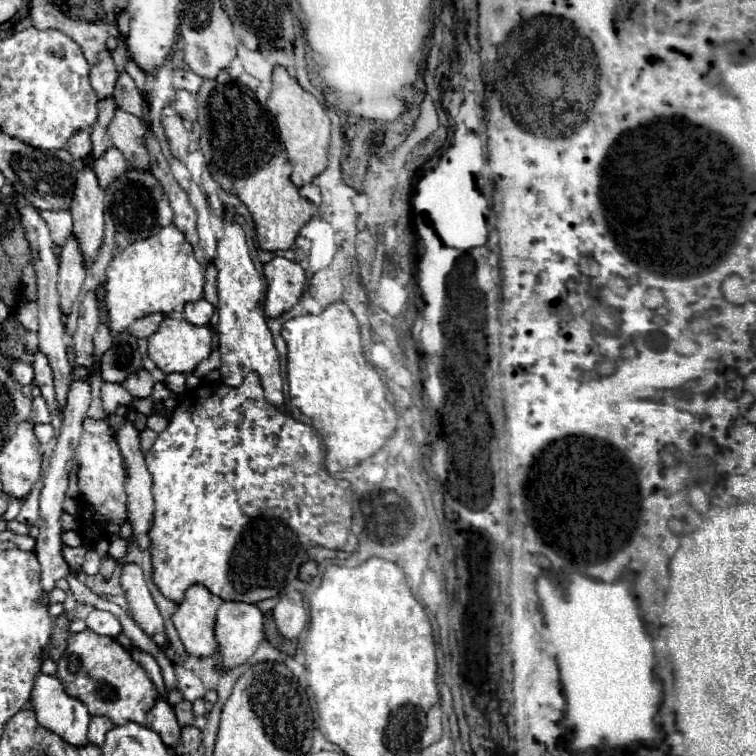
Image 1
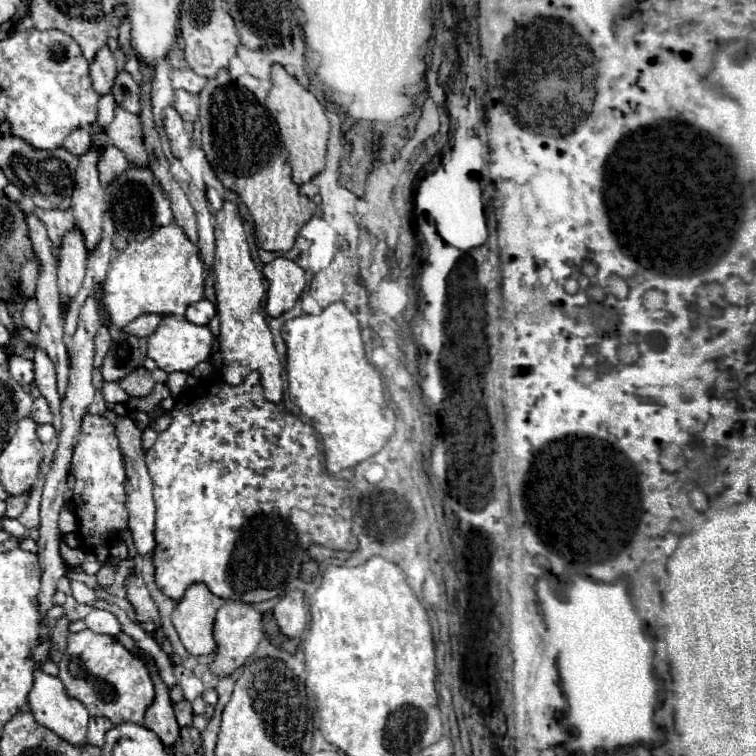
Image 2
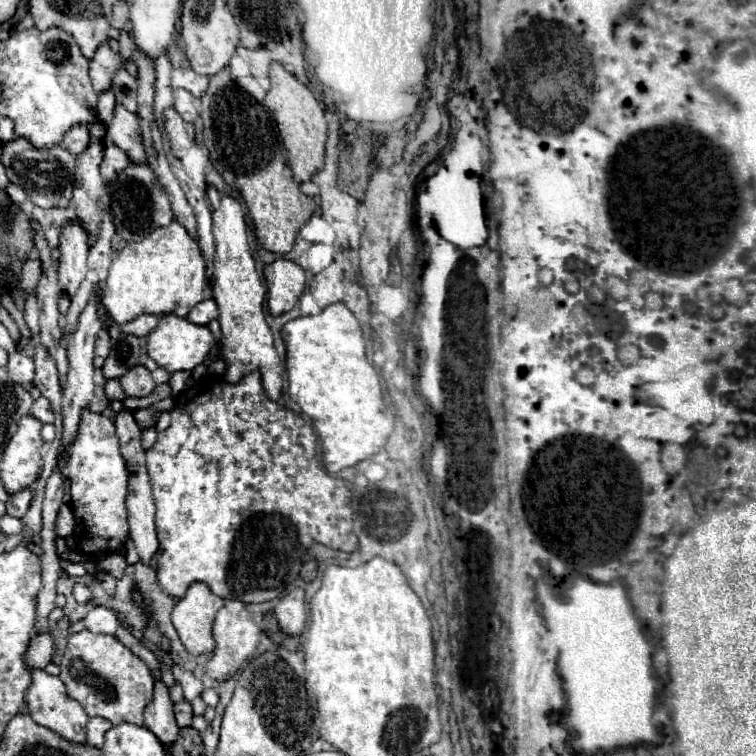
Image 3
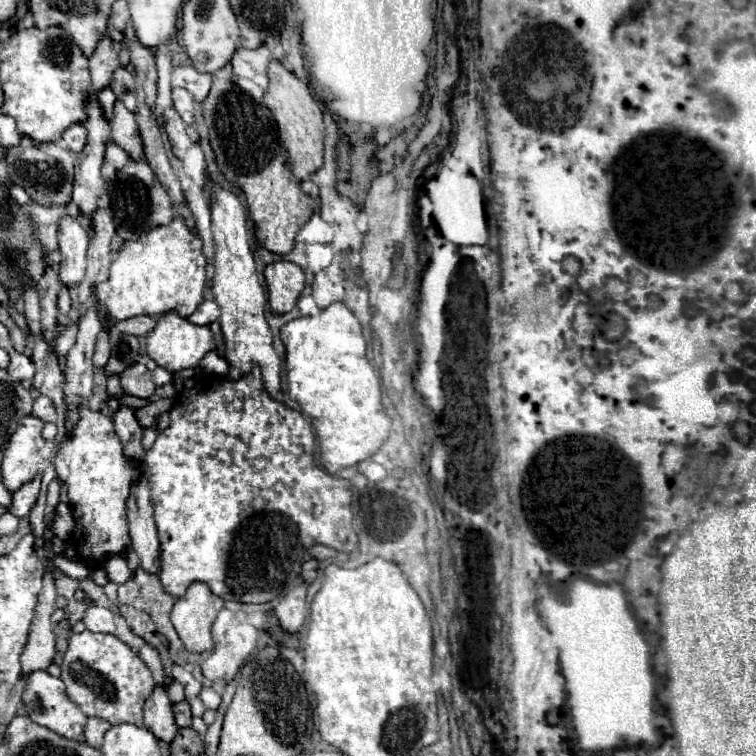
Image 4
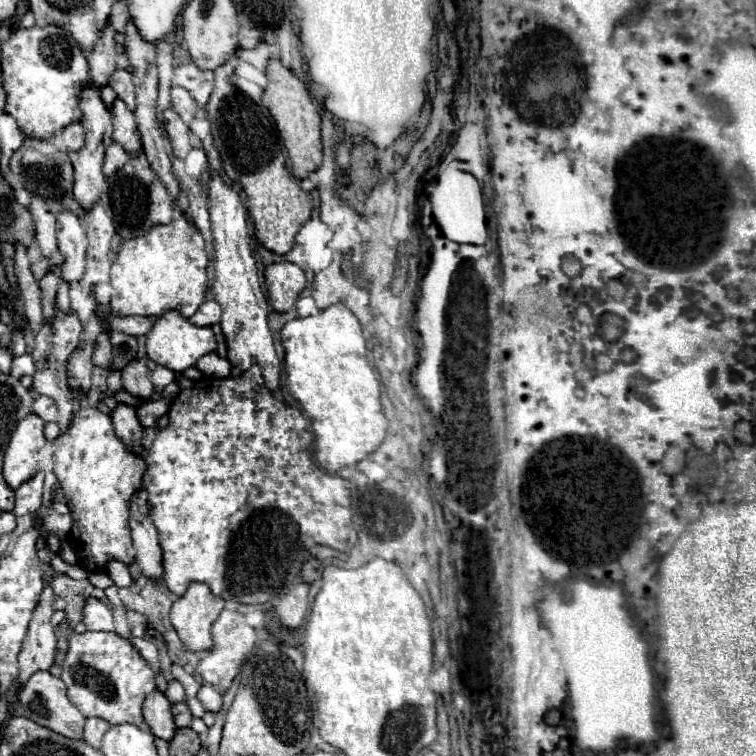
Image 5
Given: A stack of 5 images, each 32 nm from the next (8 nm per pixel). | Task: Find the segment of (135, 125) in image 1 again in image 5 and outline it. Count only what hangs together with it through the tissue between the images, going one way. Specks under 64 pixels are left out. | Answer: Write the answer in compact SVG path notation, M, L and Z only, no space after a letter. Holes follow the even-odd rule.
M118 98L112 106L112 124L114 124L112 140L118 142L130 156L138 156L142 150L142 142L140 142L140 132L136 128L134 112L128 110L126 104Z

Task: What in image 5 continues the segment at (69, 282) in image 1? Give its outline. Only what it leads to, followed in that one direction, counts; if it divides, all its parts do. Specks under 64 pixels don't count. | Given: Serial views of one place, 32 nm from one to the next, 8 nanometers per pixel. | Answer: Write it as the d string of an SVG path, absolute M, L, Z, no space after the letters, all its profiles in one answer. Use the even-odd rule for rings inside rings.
M62 212L56 222L58 232L58 248L64 256L64 262L60 266L62 280L74 282L82 280L84 268L86 268L86 232L80 224L78 216L72 216L72 212Z

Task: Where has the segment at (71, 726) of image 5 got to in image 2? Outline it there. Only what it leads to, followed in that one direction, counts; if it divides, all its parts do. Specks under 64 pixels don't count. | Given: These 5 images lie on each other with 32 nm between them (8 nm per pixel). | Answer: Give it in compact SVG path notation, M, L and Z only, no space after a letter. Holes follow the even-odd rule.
M36 670L34 686L28 694L28 702L30 702L32 714L38 724L56 732L62 740L66 740L70 744L86 744L86 726L88 726L88 718L90 718L88 710L84 708L84 704L80 704L78 700L72 700L66 694L64 684L56 676L48 676L42 670Z

